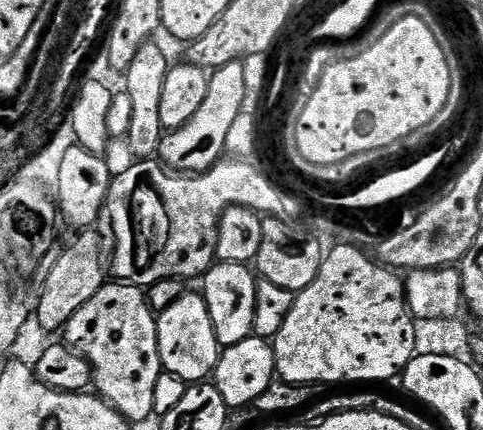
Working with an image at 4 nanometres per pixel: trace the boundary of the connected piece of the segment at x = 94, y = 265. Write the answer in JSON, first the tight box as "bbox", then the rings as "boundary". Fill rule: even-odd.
{"bbox":[37,229,107,332],"boundary":[[[93,229],[82,230],[78,234],[81,236],[54,261],[53,268],[46,273],[41,296],[37,299],[37,323],[43,330],[60,332],[69,324],[71,317],[75,317],[75,313],[79,313],[79,309],[83,309],[83,305],[87,305],[87,301],[91,301],[91,297],[95,297],[95,293],[99,293],[99,289],[106,286],[107,263],[106,260],[105,263],[101,260],[101,239],[95,232]]]}

